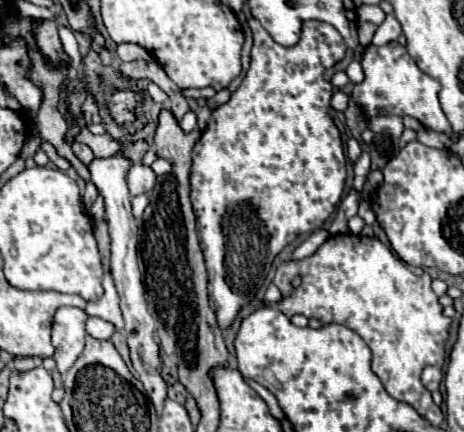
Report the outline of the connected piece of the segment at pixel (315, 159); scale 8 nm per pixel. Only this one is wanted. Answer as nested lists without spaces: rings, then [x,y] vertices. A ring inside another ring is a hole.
[[[248,16],[254,34],[252,62],[240,88],[208,120],[206,130],[192,148],[190,198],[196,214],[200,248],[208,268],[208,296],[218,326],[230,328],[238,312],[264,284],[274,258],[300,234],[322,228],[336,210],[346,182],[346,156],[340,132],[330,116],[332,84],[324,80],[324,68],[344,58],[346,44],[338,30],[326,22],[308,20],[294,48],[278,46],[260,22]]]

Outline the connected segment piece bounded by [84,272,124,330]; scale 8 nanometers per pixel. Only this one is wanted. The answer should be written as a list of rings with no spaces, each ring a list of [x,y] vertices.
[[[108,272],[104,274],[104,296],[98,302],[90,302],[84,312],[88,316],[98,316],[98,318],[114,324],[116,330],[124,330],[124,320],[122,320],[122,312],[120,312],[120,298],[118,298],[114,280]]]

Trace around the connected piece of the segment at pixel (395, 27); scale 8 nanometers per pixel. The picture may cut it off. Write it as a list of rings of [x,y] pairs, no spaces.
[[[388,14],[388,16],[386,16],[386,20],[384,20],[384,22],[378,26],[378,30],[374,32],[372,44],[374,44],[374,46],[384,46],[386,42],[398,40],[400,32],[402,32],[400,22],[398,22],[398,20],[396,20],[392,14]]]

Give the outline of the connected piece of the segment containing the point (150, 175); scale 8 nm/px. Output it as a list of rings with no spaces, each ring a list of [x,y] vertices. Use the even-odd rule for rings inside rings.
[[[132,166],[128,170],[128,188],[132,196],[148,194],[156,184],[156,174],[150,166]]]

